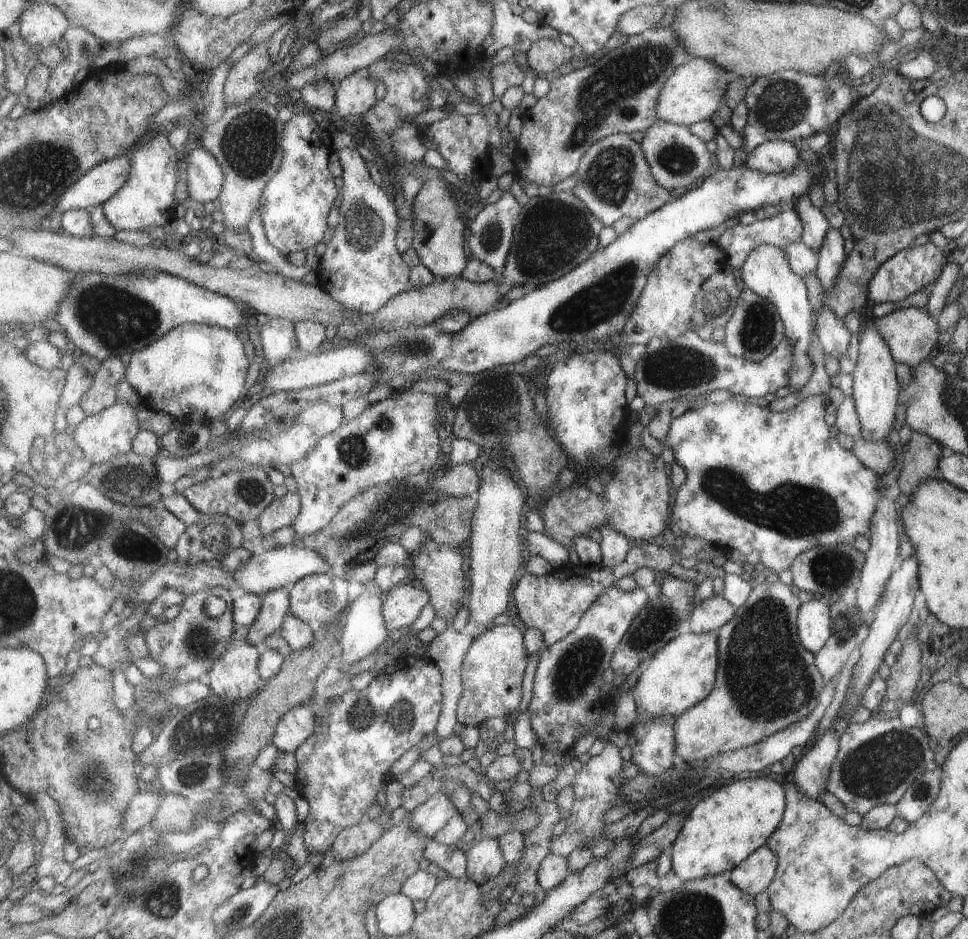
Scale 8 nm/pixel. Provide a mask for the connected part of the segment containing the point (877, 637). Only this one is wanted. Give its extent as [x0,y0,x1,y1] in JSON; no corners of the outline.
[837,552,919,718]

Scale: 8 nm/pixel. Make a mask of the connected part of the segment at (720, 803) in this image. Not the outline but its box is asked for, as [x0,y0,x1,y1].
[671,776,785,882]

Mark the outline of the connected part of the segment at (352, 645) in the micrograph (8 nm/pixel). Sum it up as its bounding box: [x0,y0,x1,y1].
[339,578,391,672]

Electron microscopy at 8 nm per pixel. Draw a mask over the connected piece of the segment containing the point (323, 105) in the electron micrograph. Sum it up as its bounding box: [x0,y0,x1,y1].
[301,78,339,114]

